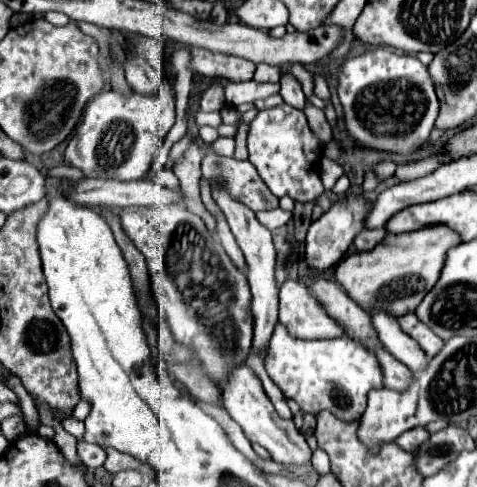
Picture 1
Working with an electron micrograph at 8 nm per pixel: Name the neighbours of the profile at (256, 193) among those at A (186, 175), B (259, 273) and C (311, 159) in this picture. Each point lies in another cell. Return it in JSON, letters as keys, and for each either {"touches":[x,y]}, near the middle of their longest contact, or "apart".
{"A":{"touches":[200,163]},"B":{"touches":[231,195]},"C":{"touches":[262,180]}}

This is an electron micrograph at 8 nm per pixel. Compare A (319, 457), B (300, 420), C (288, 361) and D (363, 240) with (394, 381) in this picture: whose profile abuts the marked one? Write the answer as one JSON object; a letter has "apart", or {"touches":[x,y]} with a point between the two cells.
{"A":"apart","B":"apart","C":{"touches":[380,369]},"D":"apart"}

